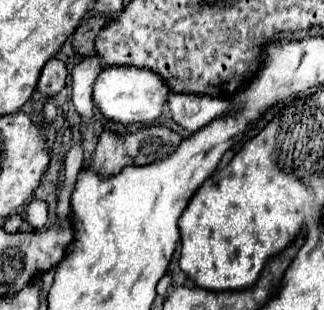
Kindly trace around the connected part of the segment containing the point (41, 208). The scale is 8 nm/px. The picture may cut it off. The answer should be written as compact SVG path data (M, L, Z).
M32 200L26 210L26 220L36 230L43 230L48 216L48 206L44 200Z

